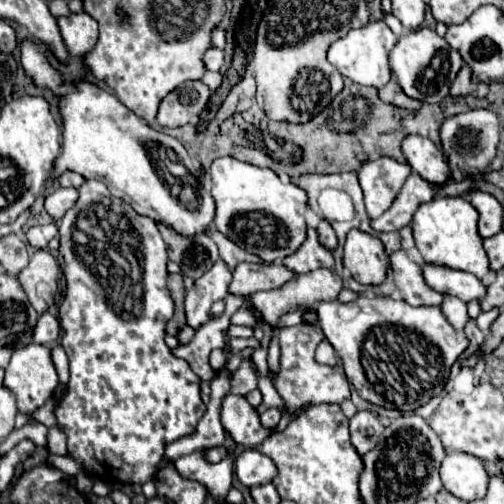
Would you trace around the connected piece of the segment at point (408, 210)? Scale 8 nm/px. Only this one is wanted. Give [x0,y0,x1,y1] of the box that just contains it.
[371,174,437,232]

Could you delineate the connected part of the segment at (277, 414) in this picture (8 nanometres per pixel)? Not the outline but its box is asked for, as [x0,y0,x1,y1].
[261,408,281,428]

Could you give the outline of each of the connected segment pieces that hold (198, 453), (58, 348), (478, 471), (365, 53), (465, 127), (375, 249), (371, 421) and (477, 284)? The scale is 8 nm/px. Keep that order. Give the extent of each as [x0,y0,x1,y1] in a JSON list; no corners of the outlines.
[[175,432,237,502],[51,344,69,384],[441,452,489,502],[329,22,397,88],[441,110,499,176],[343,230,389,284],[349,410,383,456],[423,264,487,302]]

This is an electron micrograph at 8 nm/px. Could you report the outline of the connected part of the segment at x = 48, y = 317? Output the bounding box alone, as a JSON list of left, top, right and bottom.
[33,312,61,346]

